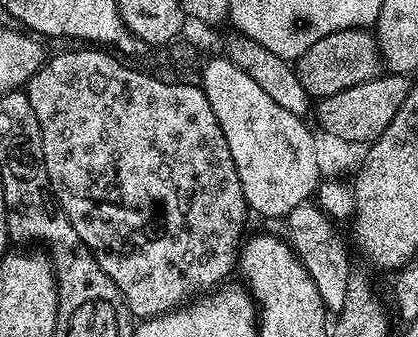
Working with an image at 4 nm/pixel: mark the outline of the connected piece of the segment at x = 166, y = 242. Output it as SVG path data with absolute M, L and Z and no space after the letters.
M88 50L92 51L62 51L51 59L49 56L40 70L30 78L24 90L28 101L32 101L36 121L40 121L44 165L57 206L68 217L68 221L72 221L72 229L80 233L80 241L84 241L86 248L94 254L100 269L104 269L104 273L108 273L116 289L120 289L131 316L138 321L154 319L158 315L174 311L177 307L186 306L187 303L215 290L229 280L226 278L229 277L230 270L233 272L236 267L240 240L243 238L242 226L246 223L248 206L232 153L229 152L228 141L225 140L220 123L201 86L194 84L193 87L190 83L165 83L154 75L145 75L144 72L121 63L126 62L121 58L118 60L105 55L105 50Z

